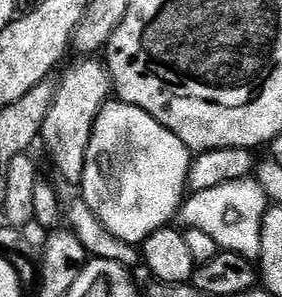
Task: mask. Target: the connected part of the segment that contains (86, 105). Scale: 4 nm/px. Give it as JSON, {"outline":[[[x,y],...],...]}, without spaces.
{"outline":[[[79,60],[79,63],[58,83],[53,108],[45,118],[41,135],[42,145],[47,145],[47,154],[55,165],[55,170],[68,182],[78,187],[85,172],[85,156],[93,132],[93,124],[101,108],[112,97],[111,75],[107,67],[99,60]]]}

